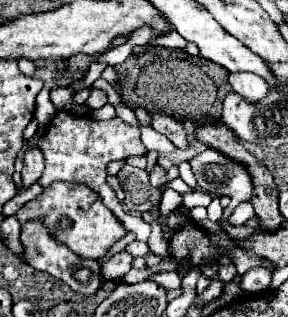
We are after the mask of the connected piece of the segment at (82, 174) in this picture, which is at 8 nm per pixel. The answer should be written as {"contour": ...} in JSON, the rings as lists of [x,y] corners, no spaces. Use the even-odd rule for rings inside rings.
{"contour":[[[57,112],[55,118],[51,120],[51,126],[47,128],[47,132],[41,138],[31,138],[23,142],[23,150],[17,154],[17,158],[21,160],[21,156],[27,152],[29,146],[35,146],[43,152],[45,158],[45,172],[39,178],[41,186],[49,186],[55,180],[65,180],[65,182],[79,182],[89,186],[91,190],[95,190],[103,204],[121,220],[121,224],[137,234],[137,240],[147,242],[149,234],[151,234],[151,224],[137,220],[133,216],[127,216],[115,196],[115,192],[111,190],[111,186],[107,184],[107,164],[113,160],[127,160],[129,156],[143,156],[147,150],[139,138],[139,128],[125,124],[121,118],[113,118],[107,122],[99,122],[93,120],[91,116],[77,116],[71,112]]]}

